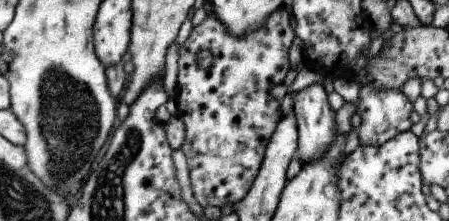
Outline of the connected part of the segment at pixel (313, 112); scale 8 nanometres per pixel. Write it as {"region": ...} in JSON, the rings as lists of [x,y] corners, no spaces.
{"region":[[[315,83],[300,90],[294,100],[298,126],[297,157],[303,164],[320,157],[335,138],[335,113],[329,106],[323,84]]]}

